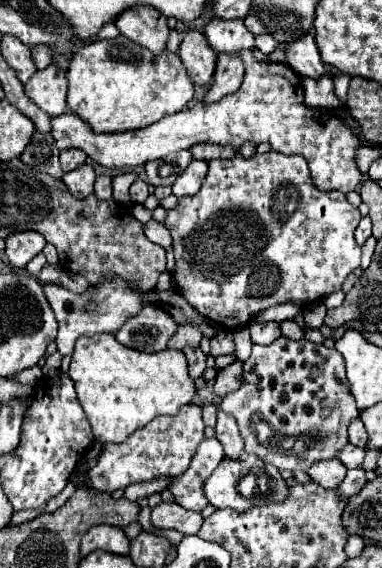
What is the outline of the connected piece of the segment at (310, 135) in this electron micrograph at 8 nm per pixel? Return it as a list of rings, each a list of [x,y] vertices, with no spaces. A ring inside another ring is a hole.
[[[241,51],[239,57],[245,63],[245,77],[243,83],[239,87],[239,91],[235,91],[233,95],[223,97],[221,101],[207,105],[207,107],[191,107],[185,111],[179,111],[171,117],[163,117],[161,121],[157,121],[155,125],[149,125],[145,129],[137,129],[137,131],[125,131],[125,133],[109,133],[109,135],[97,135],[93,133],[93,129],[89,129],[85,125],[85,121],[81,121],[75,113],[63,113],[59,117],[51,119],[51,135],[57,141],[59,149],[83,149],[95,163],[105,165],[105,167],[135,167],[135,165],[143,165],[147,161],[153,159],[161,159],[169,153],[177,153],[181,149],[191,149],[197,143],[213,143],[213,145],[231,145],[235,151],[241,151],[241,147],[249,141],[253,145],[261,145],[261,143],[269,143],[271,151],[277,153],[297,153],[303,155],[309,163],[309,169],[313,171],[313,179],[315,185],[319,189],[331,191],[337,189],[341,193],[349,193],[355,191],[361,181],[363,181],[363,173],[357,167],[357,149],[363,147],[363,141],[359,139],[359,135],[345,123],[345,119],[341,119],[339,115],[331,113],[329,109],[313,109],[309,105],[303,103],[303,85],[301,85],[301,77],[285,63],[257,63],[251,55],[251,51]]]

